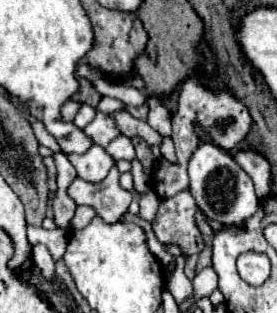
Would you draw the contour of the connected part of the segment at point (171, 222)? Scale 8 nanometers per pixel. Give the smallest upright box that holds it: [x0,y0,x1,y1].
[151,190,205,258]

